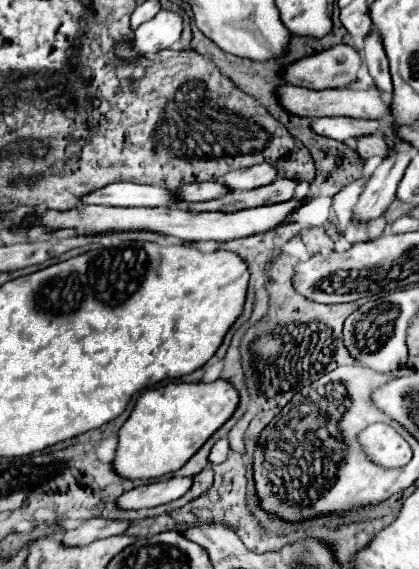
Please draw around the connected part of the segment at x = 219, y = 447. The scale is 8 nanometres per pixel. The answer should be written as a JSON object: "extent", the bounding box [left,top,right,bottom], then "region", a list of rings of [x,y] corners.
{"extent":[209,438,229,464],"region":[[[221,438],[215,442],[215,446],[211,448],[211,454],[209,454],[209,460],[211,464],[221,464],[227,460],[227,454],[229,454],[229,440],[227,438]]]}

